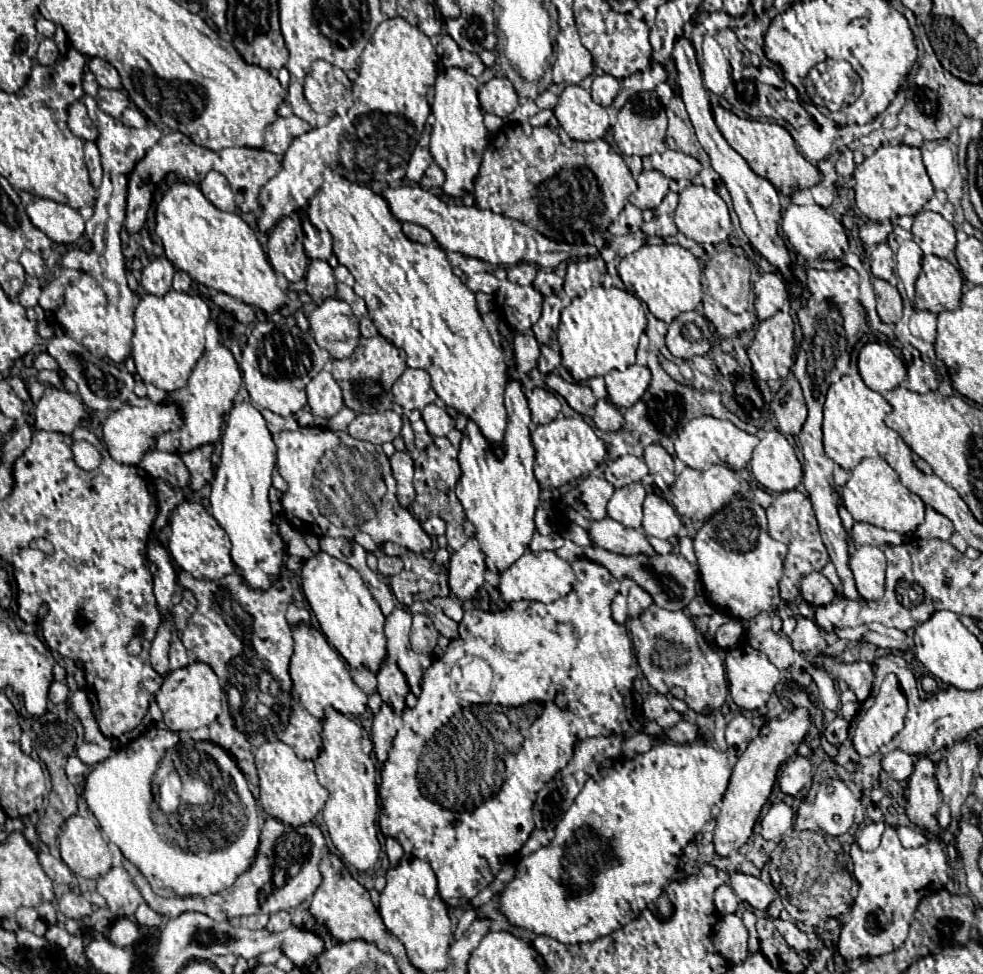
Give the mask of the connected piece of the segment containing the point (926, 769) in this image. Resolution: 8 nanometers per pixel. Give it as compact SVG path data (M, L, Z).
M920 757L914 773L908 781L908 803L910 811L920 827L926 827L936 819L944 797L936 785L936 769L928 757Z

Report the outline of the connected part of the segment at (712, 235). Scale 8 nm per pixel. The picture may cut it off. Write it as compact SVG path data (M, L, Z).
M688 185L678 197L680 201L674 213L674 223L682 235L700 245L728 241L732 231L728 209L714 189Z

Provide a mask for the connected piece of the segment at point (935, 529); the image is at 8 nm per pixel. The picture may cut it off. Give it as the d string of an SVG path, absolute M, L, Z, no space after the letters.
M926 507L926 517L924 517L922 525L916 529L916 535L926 537L926 539L944 539L944 541L948 541L950 535L952 535L952 525L944 515L940 515L934 509Z

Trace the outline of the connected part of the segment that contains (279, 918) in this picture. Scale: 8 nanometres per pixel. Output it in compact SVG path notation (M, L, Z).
M280 911L280 913L270 915L270 921L266 925L268 931L284 931L288 927L290 927L290 915L286 911Z

